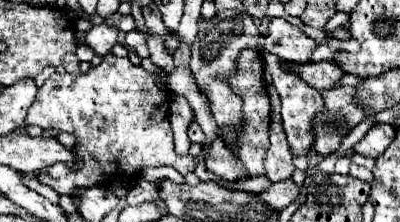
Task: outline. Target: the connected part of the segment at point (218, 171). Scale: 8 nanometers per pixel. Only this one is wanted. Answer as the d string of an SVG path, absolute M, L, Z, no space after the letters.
M216 137L208 149L202 147L202 159L200 159L210 173L224 181L236 181L240 177L248 177L248 171L242 167L242 161L232 157L228 153L222 137Z

